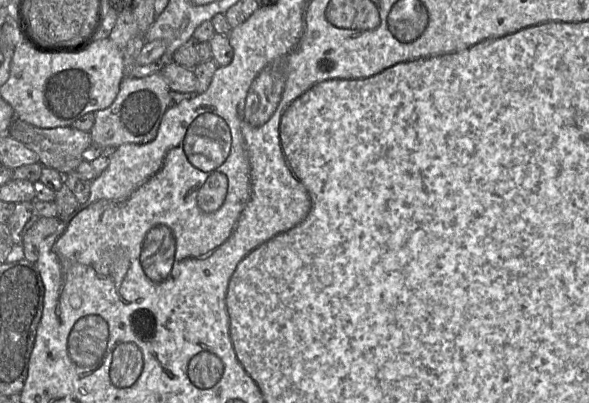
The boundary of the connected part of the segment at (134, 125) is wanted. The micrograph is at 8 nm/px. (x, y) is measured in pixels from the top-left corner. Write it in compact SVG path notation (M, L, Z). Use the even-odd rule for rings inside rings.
M159 72L142 78L125 76L113 103L108 108L94 113L95 122L89 132L92 144L102 148L117 148L126 143L144 144L152 141L169 107L169 91L166 80Z

